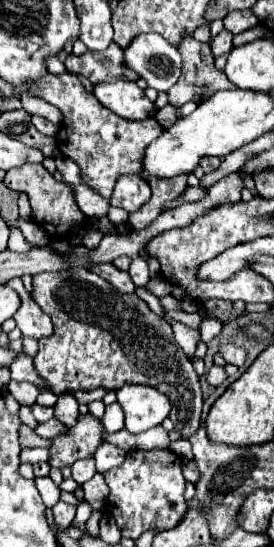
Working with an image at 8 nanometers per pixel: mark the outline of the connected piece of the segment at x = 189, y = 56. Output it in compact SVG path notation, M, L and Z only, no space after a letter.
M185 37L179 43L179 53L183 57L183 73L179 81L167 91L169 105L181 107L187 101L207 101L215 91L235 89L235 85L217 69L215 57L209 43L199 43L193 37Z

